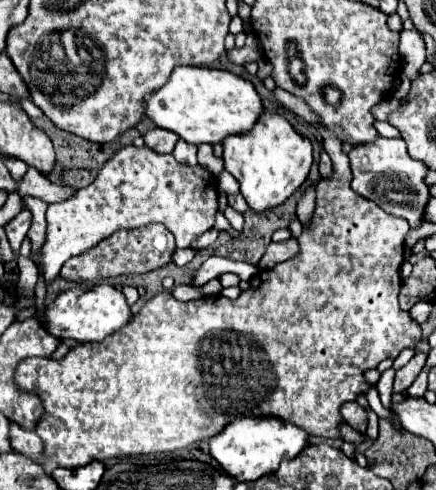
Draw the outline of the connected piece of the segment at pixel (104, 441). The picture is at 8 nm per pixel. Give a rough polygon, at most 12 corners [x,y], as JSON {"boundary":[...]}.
{"boundary":[[342,142],[236,300],[152,296],[26,358],[48,468],[172,452],[240,416],[340,438],[420,340],[404,218]]}

